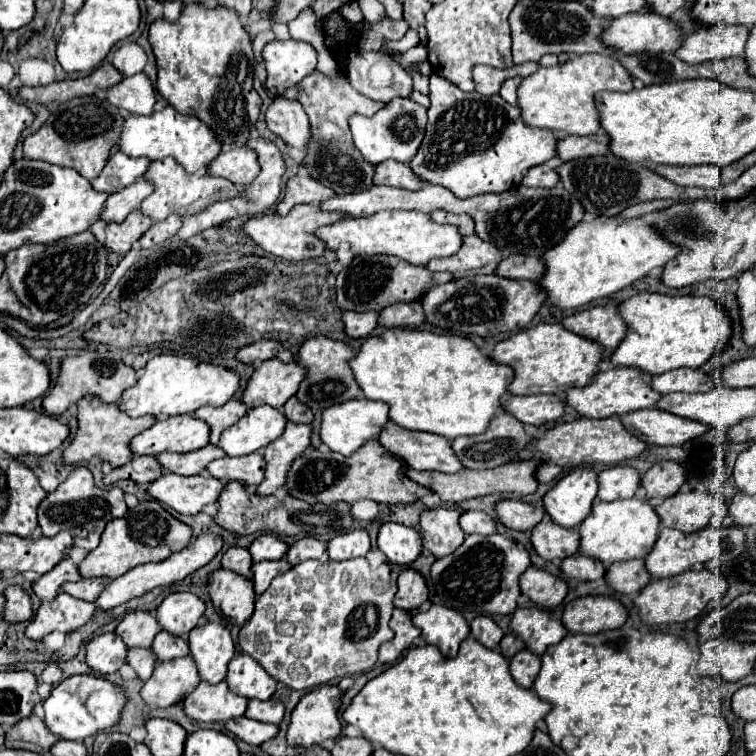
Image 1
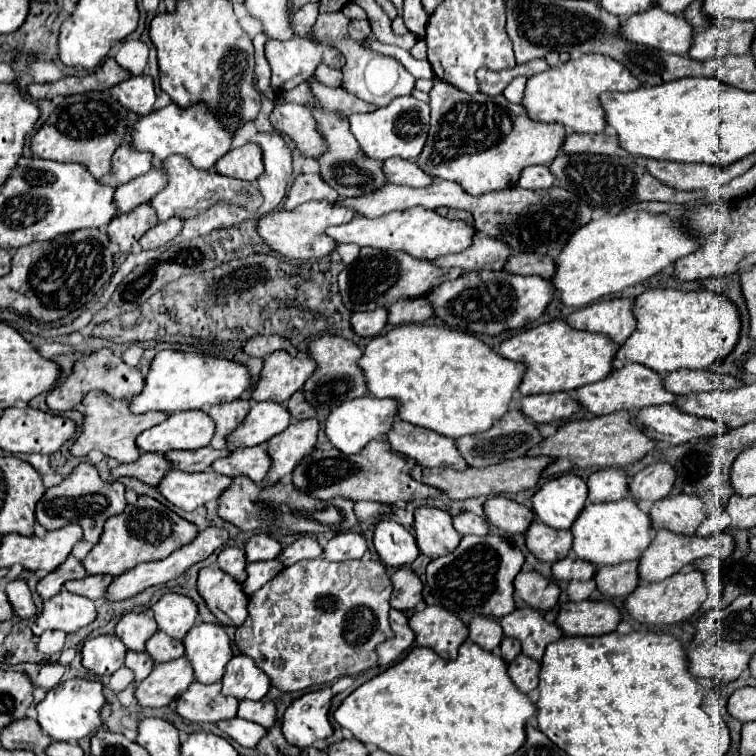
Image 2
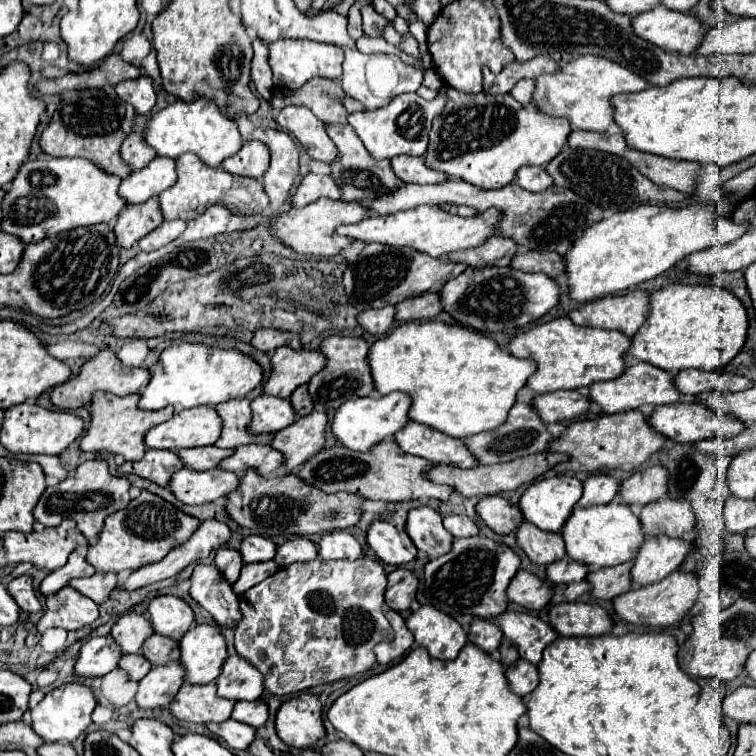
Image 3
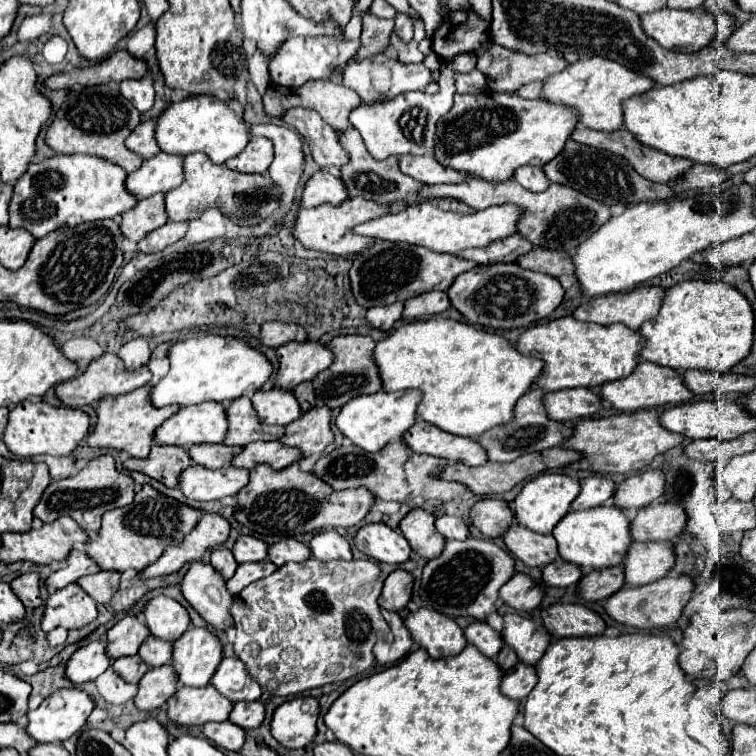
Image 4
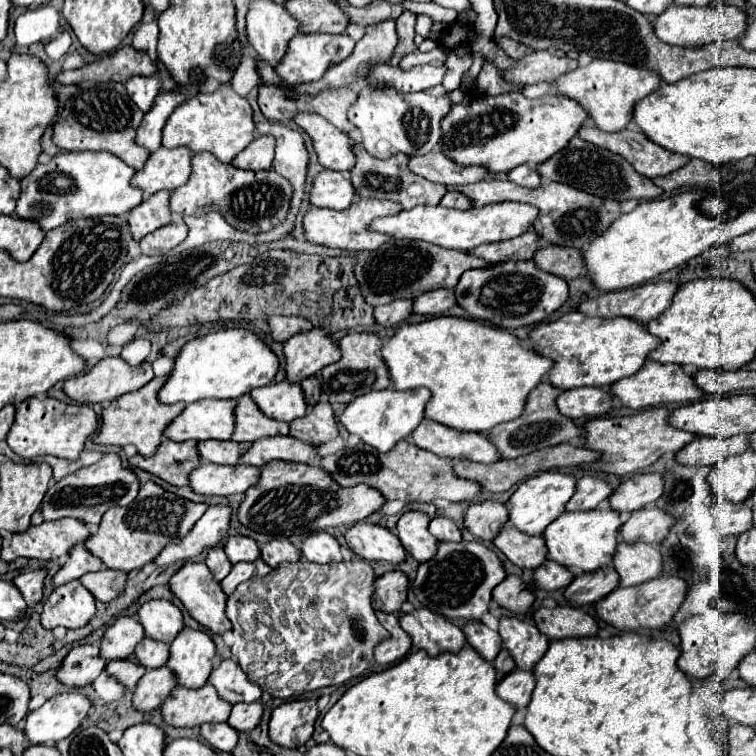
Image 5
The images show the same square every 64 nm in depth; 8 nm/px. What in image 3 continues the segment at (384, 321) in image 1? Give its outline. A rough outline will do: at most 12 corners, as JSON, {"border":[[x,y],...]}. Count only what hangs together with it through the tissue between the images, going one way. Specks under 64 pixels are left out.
{"border":[[434,292],[396,304],[396,320],[432,320],[442,312]]}

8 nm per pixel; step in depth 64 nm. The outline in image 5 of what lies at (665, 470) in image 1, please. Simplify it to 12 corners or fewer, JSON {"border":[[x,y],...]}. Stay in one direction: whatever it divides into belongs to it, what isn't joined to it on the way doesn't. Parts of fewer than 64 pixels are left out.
{"border":[[636,474],[610,496],[616,512],[634,512],[660,498],[660,474]]}

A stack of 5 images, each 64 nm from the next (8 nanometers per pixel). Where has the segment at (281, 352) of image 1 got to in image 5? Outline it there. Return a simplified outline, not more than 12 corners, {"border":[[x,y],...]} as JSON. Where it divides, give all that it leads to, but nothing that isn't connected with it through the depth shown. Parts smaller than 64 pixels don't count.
{"border":[[300,316],[268,318],[272,338],[286,342],[292,334],[314,328]]}

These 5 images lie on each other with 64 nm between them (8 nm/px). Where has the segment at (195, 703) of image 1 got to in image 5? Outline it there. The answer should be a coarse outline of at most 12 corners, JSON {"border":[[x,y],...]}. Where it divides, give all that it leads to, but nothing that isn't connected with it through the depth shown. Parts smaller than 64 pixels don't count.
{"border":[[176,686],[162,704],[174,728],[226,722],[232,704],[214,686]]}

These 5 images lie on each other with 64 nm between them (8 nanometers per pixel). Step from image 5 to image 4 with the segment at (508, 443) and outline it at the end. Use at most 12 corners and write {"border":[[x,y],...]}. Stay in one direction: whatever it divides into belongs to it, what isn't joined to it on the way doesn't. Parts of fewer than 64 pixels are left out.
{"border":[[538,386],[518,400],[516,416],[478,436],[490,462],[566,442],[548,418]]}

